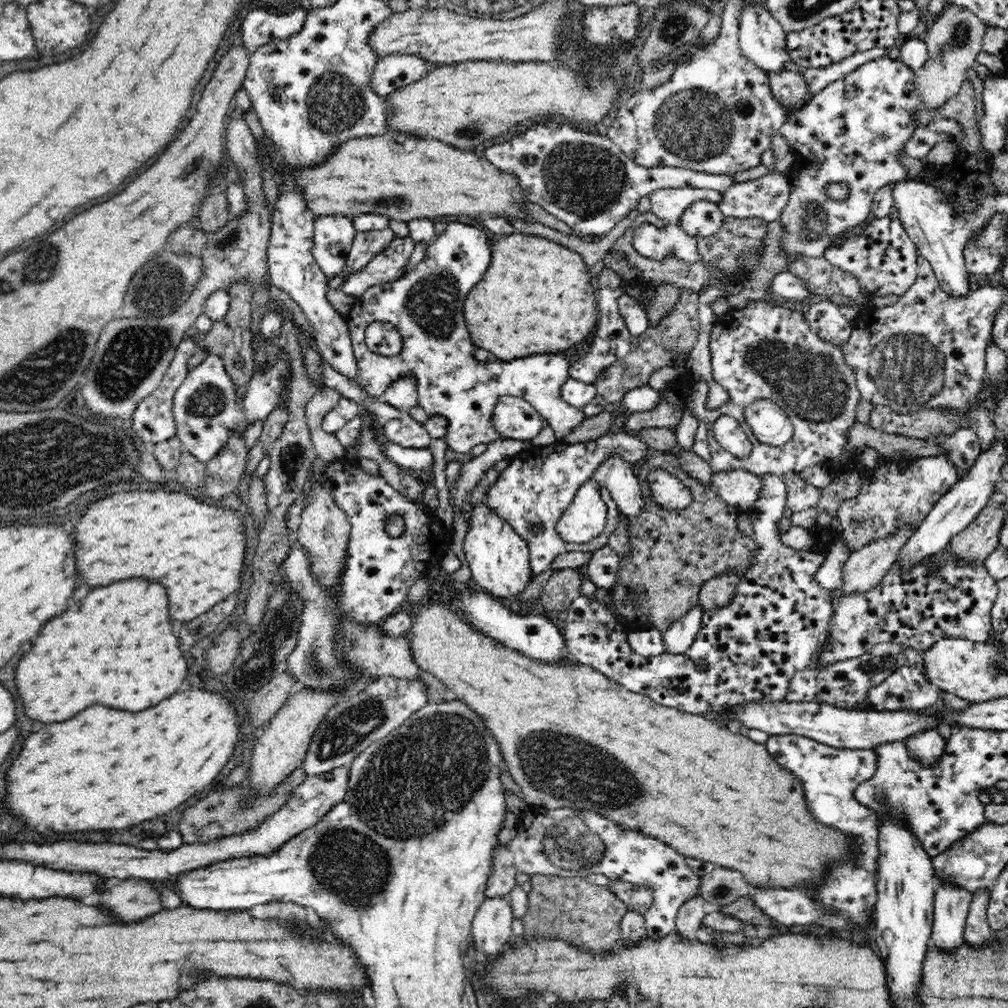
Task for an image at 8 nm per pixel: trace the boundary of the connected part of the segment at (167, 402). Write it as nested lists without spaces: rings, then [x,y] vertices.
[[[186,339],[182,341],[177,348],[175,358],[170,363],[165,377],[162,378],[161,386],[157,390],[154,390],[153,394],[144,398],[142,402],[138,402],[137,409],[134,410],[133,414],[133,430],[136,431],[137,437],[147,446],[151,447],[155,444],[170,440],[172,437],[176,437],[177,427],[172,412],[173,398],[180,389],[180,386],[182,386],[184,380],[186,380],[186,377],[188,377],[188,360],[197,351],[198,348],[194,340]]]

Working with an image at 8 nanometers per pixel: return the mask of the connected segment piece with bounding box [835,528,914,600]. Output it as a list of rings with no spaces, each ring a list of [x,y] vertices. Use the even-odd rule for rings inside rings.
[[[904,528],[896,536],[874,541],[864,549],[851,553],[842,567],[842,586],[836,594],[836,600],[848,594],[864,594],[876,588],[892,568],[899,550],[907,543],[914,529]]]

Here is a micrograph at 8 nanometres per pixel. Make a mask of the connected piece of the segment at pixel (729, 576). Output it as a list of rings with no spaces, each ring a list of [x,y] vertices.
[[[732,572],[705,581],[698,592],[698,605],[706,611],[726,606],[734,598],[738,581],[738,575]]]

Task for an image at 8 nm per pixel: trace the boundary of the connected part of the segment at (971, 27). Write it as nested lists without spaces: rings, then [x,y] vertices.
[[[949,4],[942,15],[930,21],[928,30],[922,37],[927,46],[928,60],[921,68],[913,70],[911,80],[926,110],[942,108],[942,105],[958,94],[966,79],[966,70],[982,51],[987,28],[985,22],[971,10],[952,4]]]

